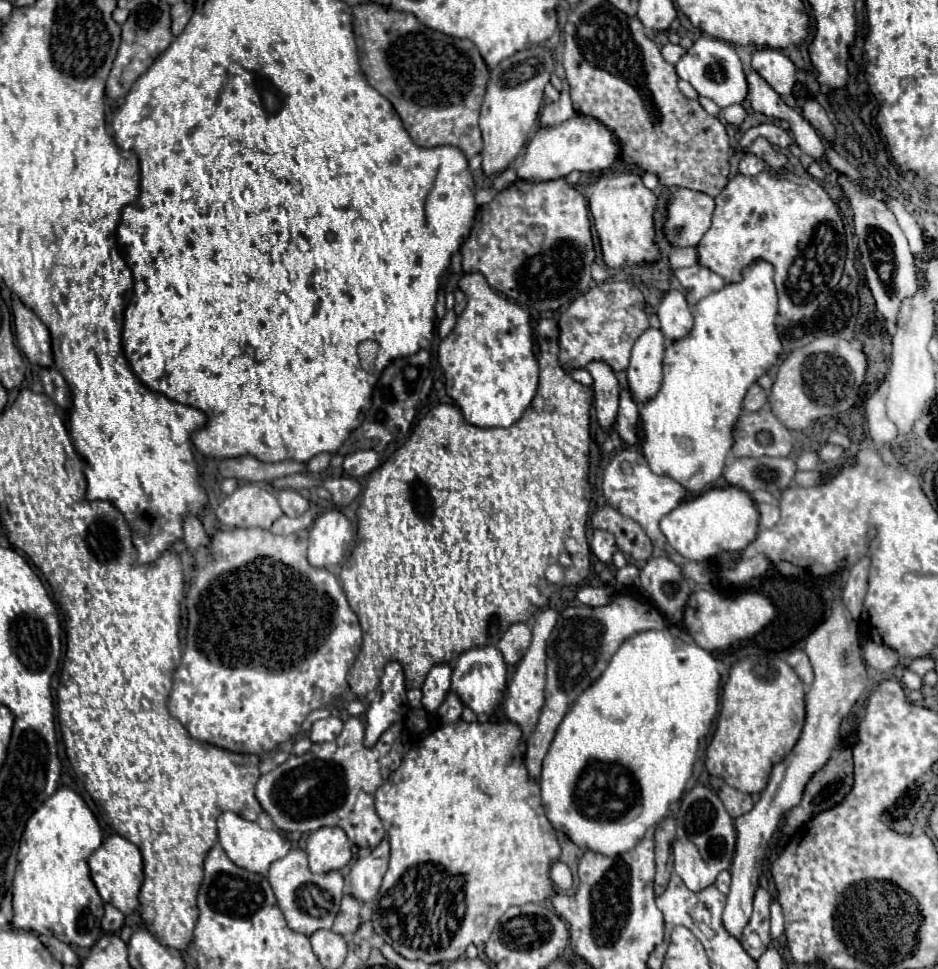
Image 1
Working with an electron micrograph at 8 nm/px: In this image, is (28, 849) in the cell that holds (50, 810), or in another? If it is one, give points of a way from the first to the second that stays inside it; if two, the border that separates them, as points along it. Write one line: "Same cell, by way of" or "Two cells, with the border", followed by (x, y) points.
Same cell, by way of (37, 836)

